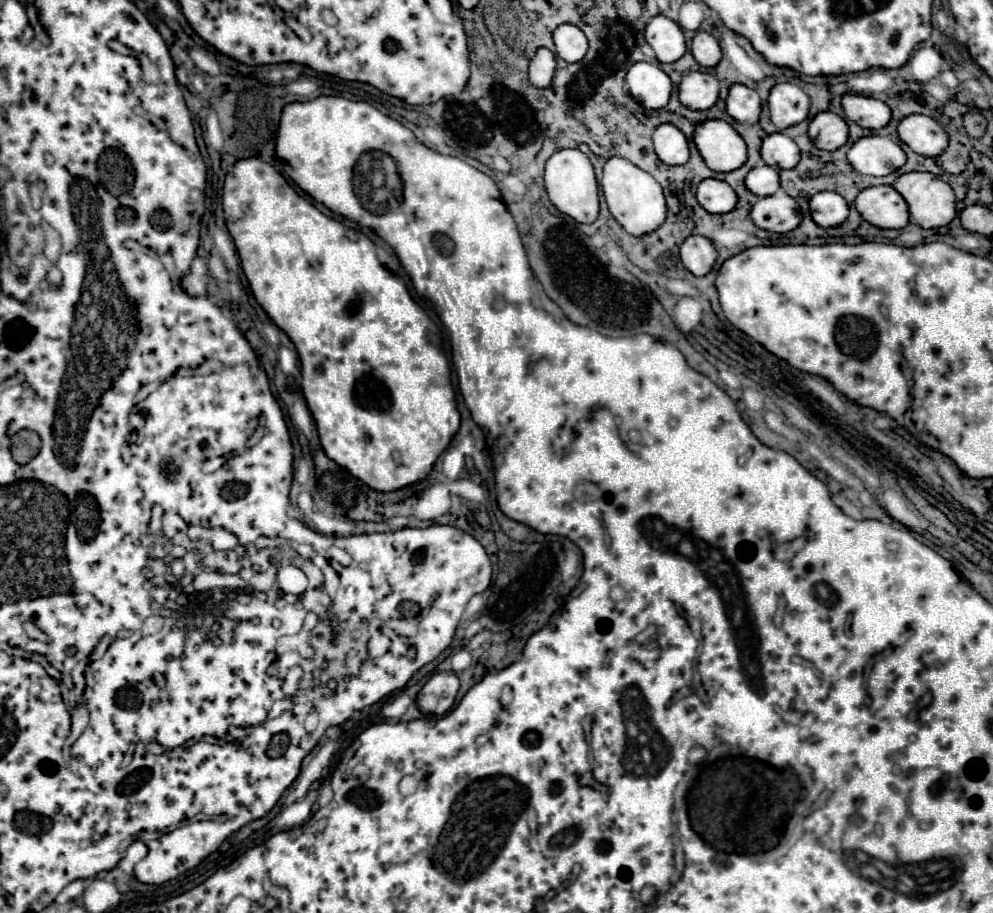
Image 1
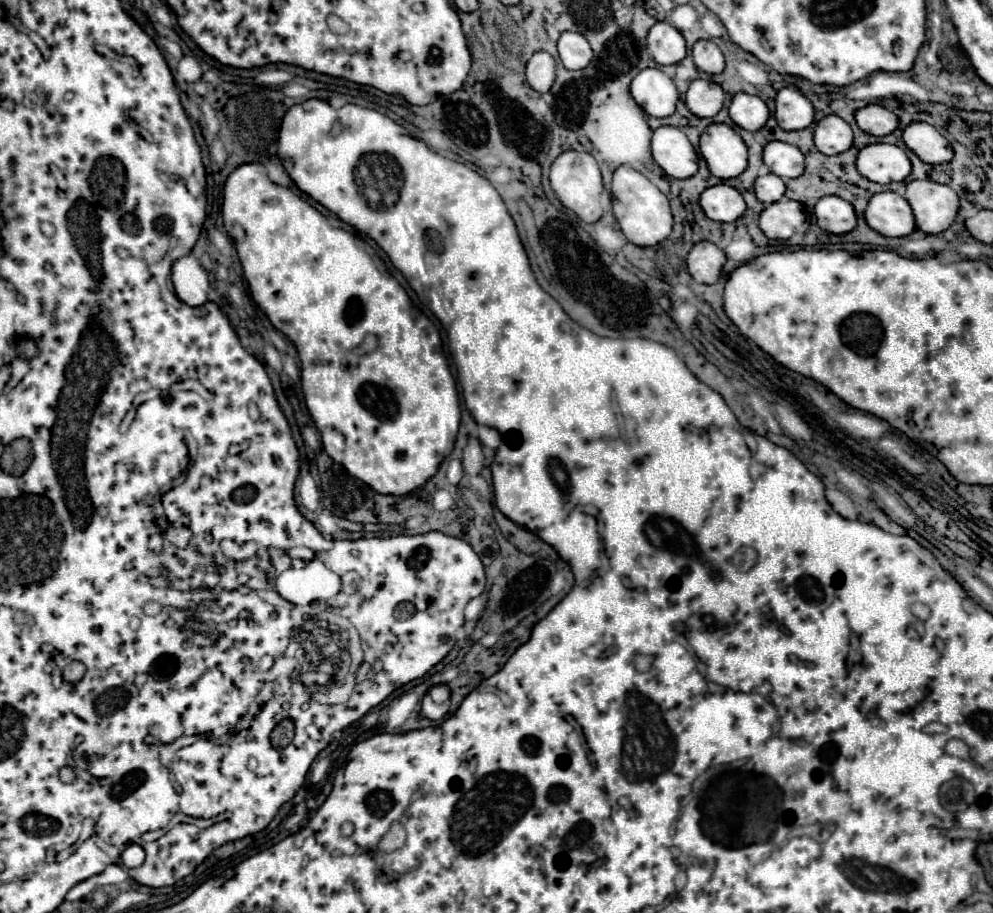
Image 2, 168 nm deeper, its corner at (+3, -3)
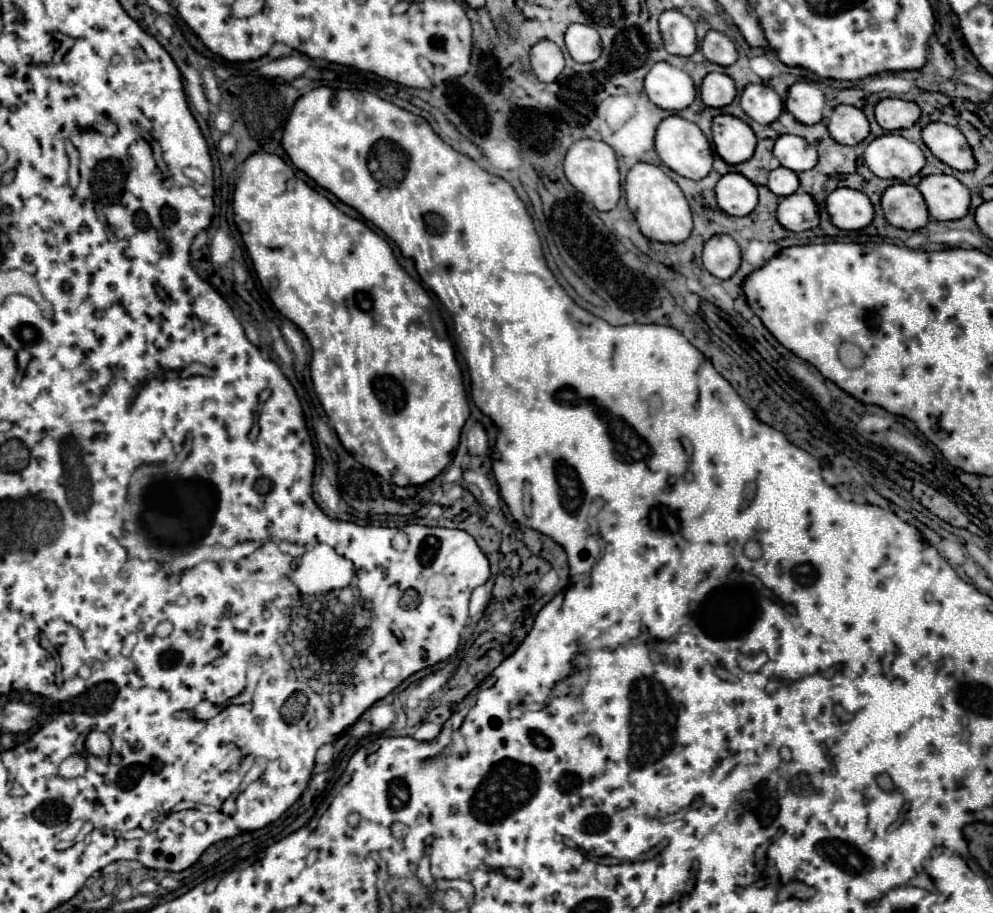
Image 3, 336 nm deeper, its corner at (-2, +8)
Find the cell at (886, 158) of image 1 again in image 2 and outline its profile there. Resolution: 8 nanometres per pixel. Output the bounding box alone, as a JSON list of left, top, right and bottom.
[856,143,910,183]

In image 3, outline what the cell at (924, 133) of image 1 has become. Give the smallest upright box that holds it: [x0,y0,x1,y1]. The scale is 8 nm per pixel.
[923,122,975,172]

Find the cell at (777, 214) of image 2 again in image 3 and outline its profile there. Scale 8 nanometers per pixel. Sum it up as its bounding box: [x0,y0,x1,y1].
[777,192,819,232]

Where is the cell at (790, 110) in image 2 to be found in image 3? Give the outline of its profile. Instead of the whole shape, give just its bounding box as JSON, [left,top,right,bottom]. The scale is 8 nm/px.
[785,82,825,124]

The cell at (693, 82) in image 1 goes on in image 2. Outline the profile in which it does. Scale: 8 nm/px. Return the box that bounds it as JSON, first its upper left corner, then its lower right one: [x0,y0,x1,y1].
[686,79,724,117]

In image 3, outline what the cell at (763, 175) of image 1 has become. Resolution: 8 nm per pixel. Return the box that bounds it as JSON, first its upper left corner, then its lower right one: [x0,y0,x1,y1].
[769,168,799,198]

